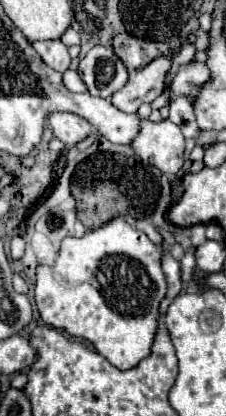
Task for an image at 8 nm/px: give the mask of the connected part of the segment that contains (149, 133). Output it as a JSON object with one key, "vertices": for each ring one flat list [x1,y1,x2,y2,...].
{"vertices":[[142,119,140,133,132,143,132,149,142,161,158,167,166,175,176,175,184,165,184,135,178,125,164,119,162,123,150,123]]}

